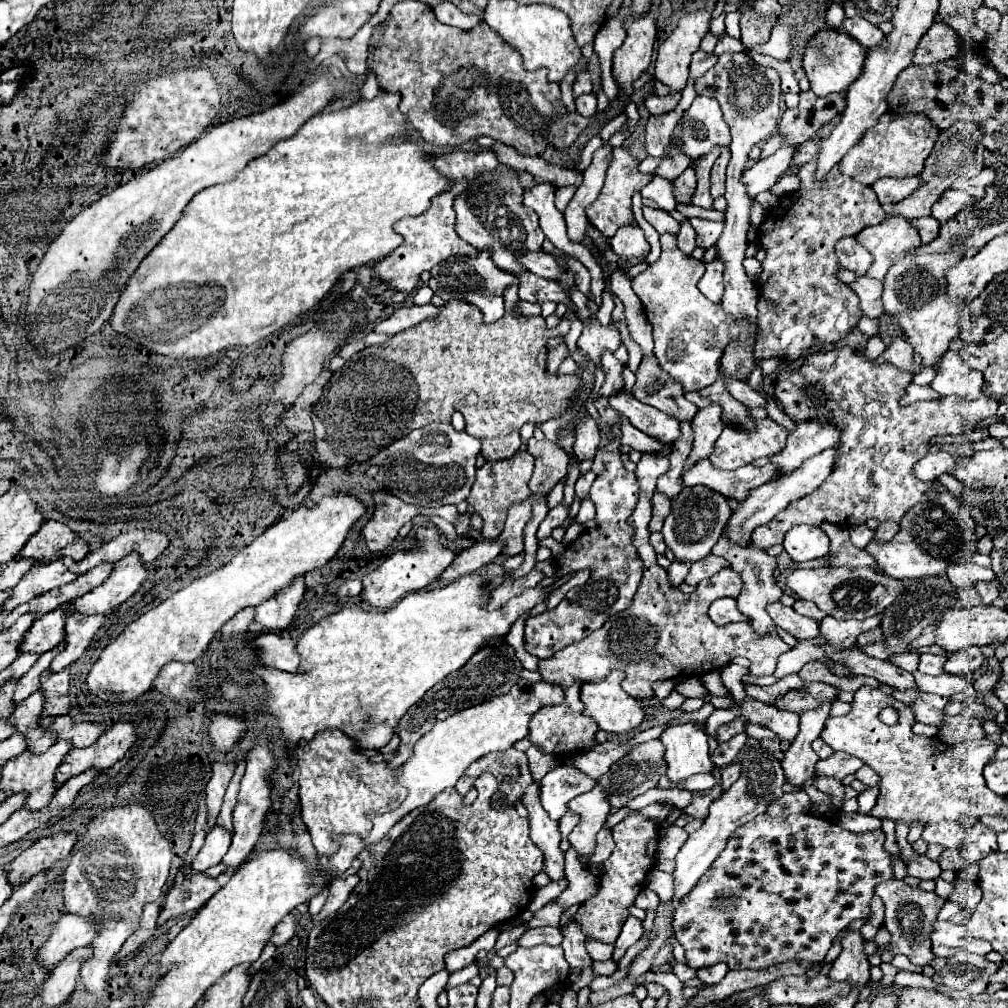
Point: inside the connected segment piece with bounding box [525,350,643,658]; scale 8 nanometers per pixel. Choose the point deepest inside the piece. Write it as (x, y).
(608, 552)

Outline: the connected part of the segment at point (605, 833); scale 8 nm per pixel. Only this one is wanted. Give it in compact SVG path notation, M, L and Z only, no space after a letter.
M601 830L597 834L597 846L595 846L595 852L591 854L591 858L587 860L587 866L593 866L593 864L601 864L609 854L613 852L613 840L611 840L611 832L609 830Z

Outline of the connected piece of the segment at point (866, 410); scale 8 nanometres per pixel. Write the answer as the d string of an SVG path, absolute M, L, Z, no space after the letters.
M841 346L811 352L805 356L801 368L785 370L777 376L773 396L783 412L793 422L817 420L821 424L833 424L839 428L841 440L827 480L809 496L791 502L769 524L753 530L751 542L759 548L767 550L773 544L781 544L787 530L795 524L819 526L821 522L831 522L853 528L871 518L879 522L901 522L909 508L937 498L935 486L921 482L913 474L913 464L929 452L929 440L933 436L961 436L965 430L977 426L977 422L993 416L999 408L999 402L987 396L971 402L945 396L903 406L901 398L907 394L913 374L879 360L871 360L851 346Z

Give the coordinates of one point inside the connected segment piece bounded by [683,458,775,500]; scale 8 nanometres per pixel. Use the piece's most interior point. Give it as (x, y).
(735, 484)

